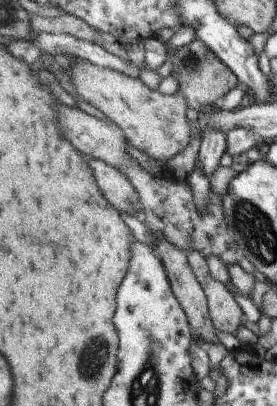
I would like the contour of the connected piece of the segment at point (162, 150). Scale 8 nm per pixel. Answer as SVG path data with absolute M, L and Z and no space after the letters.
M81 59L75 63L71 78L77 96L97 107L107 115L125 134L127 141L150 158L167 165L191 141L191 124L186 117L187 101L181 93L162 95L149 89L140 78L123 74L115 69L99 67Z

